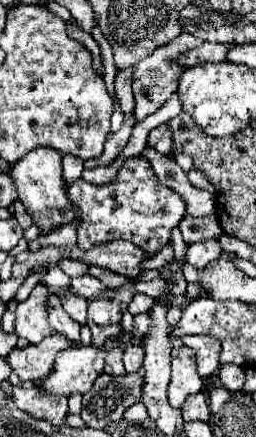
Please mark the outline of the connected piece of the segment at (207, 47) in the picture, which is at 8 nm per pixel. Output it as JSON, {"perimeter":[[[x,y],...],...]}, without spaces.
{"perimeter":[[[204,42],[200,48],[188,50],[186,54],[182,54],[182,62],[186,68],[196,66],[196,64],[206,64],[206,62],[226,62],[226,52],[234,48],[234,44],[212,44],[212,42]]]}

